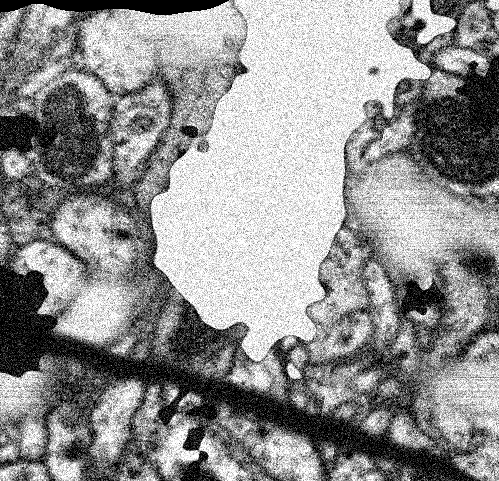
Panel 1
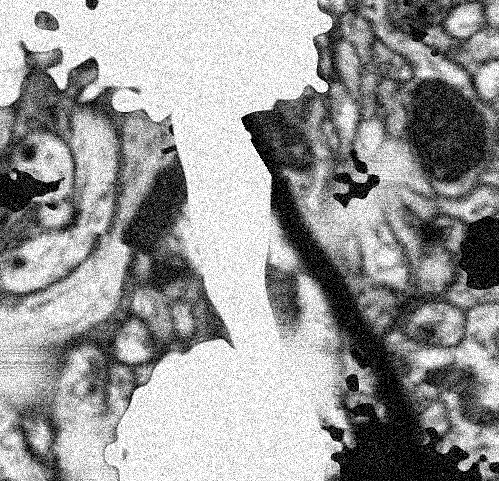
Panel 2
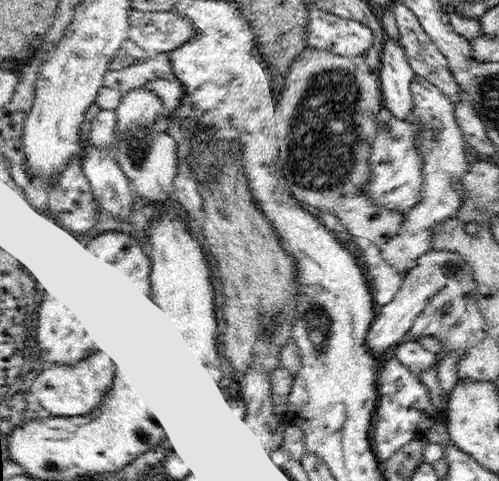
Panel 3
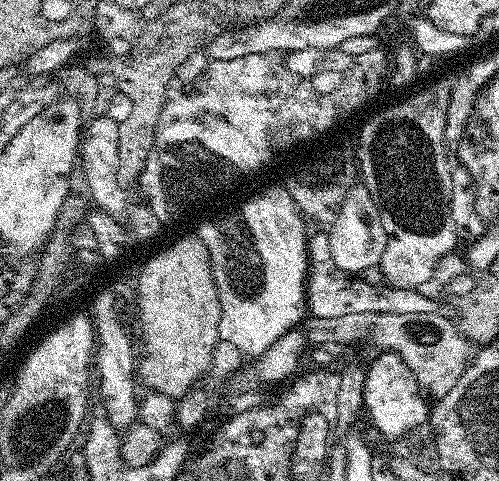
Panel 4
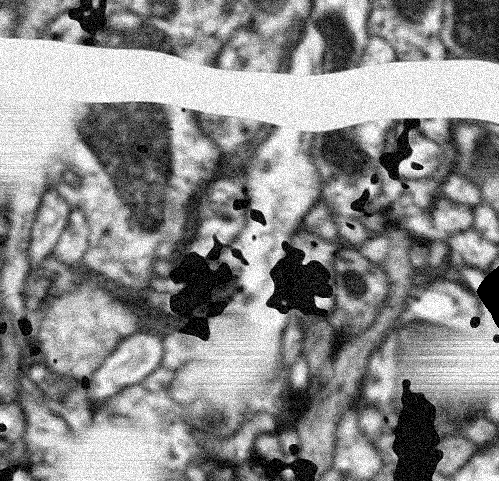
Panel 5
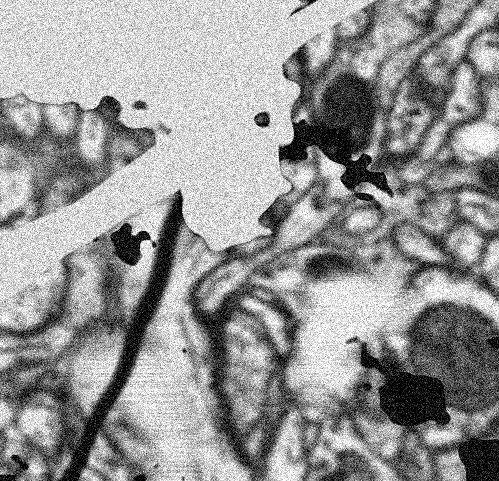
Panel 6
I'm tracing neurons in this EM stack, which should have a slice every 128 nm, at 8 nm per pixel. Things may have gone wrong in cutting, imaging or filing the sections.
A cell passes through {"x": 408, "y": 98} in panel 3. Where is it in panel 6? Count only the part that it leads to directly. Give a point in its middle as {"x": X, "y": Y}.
{"x": 320, "y": 42}

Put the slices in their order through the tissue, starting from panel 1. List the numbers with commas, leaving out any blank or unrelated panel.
1, 2, 3, 6, 4, 5

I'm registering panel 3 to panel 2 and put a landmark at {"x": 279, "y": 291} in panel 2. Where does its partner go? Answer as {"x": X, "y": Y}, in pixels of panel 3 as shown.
{"x": 329, "y": 352}

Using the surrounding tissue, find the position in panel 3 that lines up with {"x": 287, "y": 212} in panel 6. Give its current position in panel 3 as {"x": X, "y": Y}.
{"x": 387, "y": 228}

